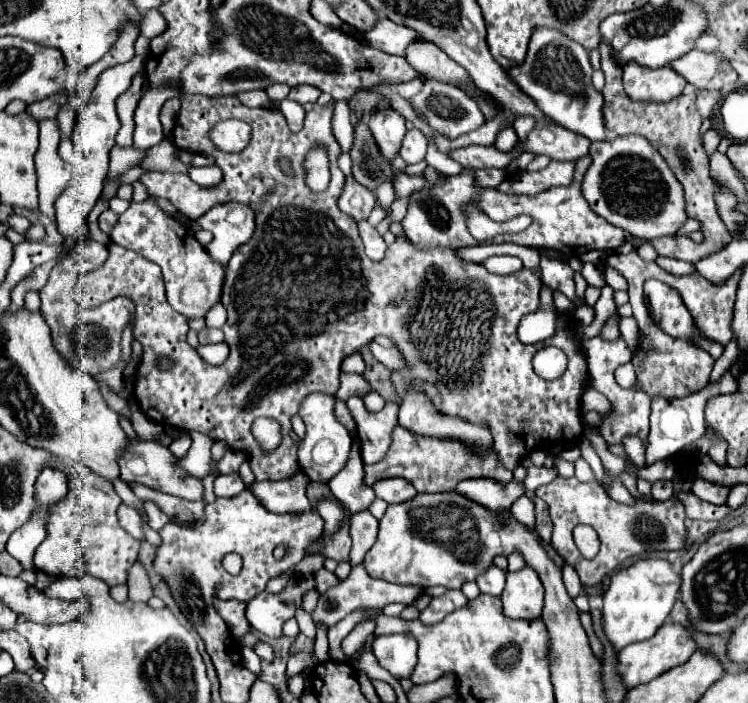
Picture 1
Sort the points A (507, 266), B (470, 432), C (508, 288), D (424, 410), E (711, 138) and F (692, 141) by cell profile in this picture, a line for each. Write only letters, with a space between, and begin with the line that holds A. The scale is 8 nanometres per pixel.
A
B D
C
E
F

